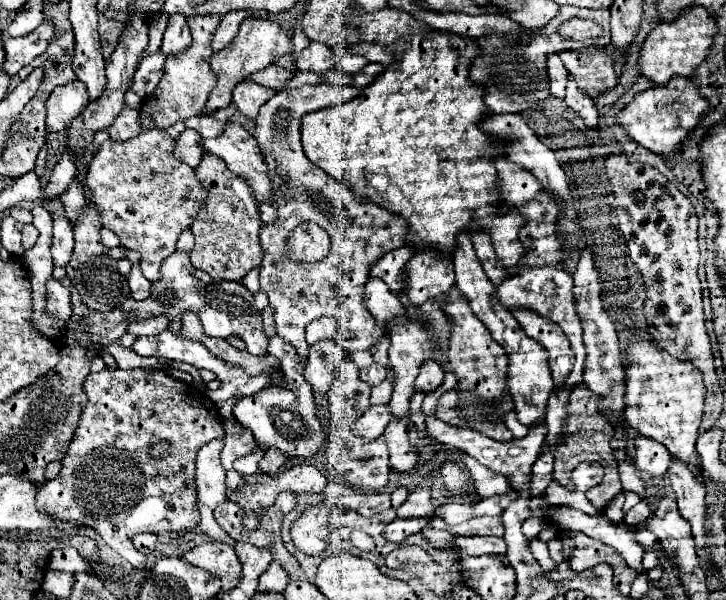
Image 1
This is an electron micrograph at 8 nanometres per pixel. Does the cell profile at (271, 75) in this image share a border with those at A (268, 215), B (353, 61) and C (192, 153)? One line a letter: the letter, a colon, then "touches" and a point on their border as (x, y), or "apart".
A: apart
B: apart
C: apart

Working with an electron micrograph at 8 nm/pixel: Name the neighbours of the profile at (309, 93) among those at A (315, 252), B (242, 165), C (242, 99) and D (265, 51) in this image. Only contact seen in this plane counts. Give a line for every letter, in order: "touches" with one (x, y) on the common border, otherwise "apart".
A: touches (329, 244)
B: touches (265, 165)
C: touches (264, 103)
D: apart

